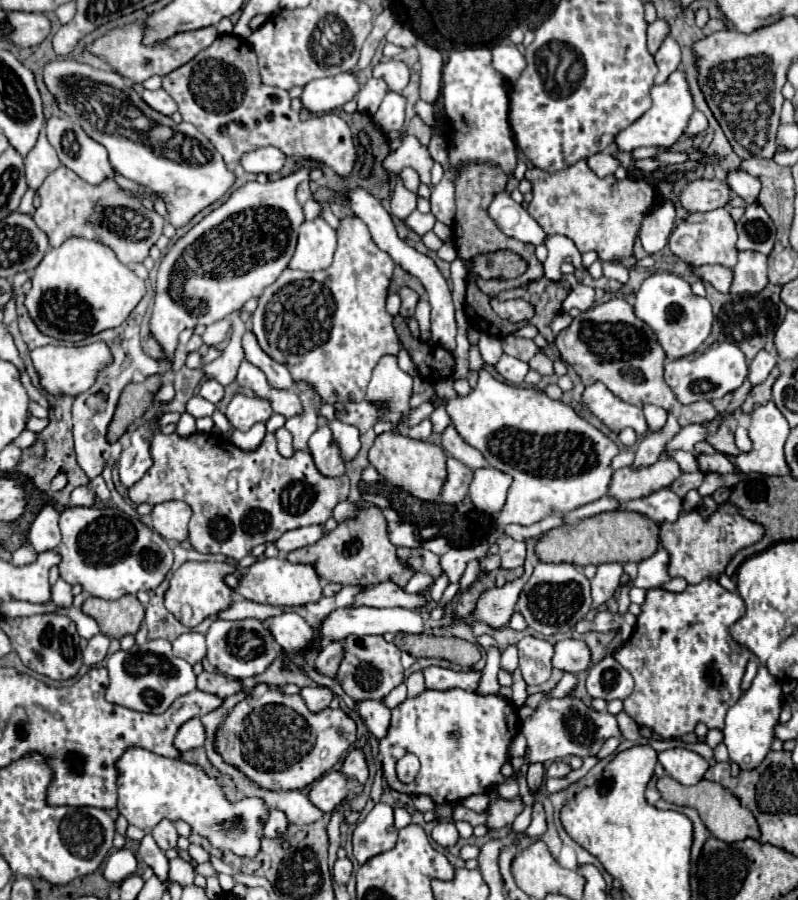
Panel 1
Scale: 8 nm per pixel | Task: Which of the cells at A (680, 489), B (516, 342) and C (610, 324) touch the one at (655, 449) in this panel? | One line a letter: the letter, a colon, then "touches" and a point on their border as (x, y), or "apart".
A: apart
B: apart
C: touches (676, 418)

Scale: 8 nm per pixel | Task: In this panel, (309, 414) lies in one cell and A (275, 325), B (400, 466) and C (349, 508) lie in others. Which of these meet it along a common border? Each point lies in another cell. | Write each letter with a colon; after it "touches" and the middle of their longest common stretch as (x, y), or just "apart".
A: touches (316, 398)
B: apart
C: apart

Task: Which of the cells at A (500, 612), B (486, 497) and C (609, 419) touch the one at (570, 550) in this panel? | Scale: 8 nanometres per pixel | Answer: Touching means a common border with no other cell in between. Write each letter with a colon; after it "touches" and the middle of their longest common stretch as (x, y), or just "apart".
A: touches (534, 551)
B: apart
C: apart

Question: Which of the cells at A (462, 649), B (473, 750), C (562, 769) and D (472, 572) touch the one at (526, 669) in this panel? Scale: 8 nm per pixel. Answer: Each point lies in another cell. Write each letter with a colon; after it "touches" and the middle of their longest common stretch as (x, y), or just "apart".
A: apart
B: apart
C: apart
D: apart

